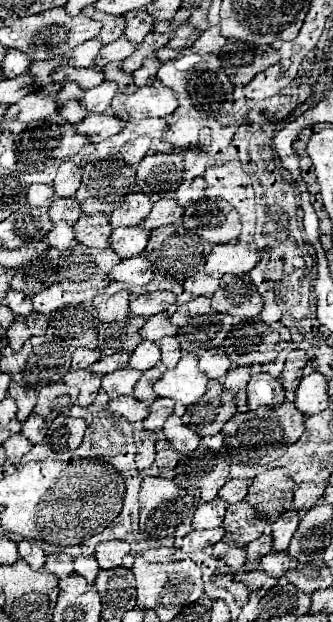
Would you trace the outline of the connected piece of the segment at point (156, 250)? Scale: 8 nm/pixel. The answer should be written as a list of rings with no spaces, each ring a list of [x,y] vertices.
[[[182,217],[168,225],[168,227],[160,227],[154,229],[154,233],[148,239],[148,247],[144,251],[146,259],[154,265],[154,275],[156,277],[166,277],[166,279],[174,279],[174,281],[184,281],[188,275],[198,273],[198,269],[204,265],[206,255],[210,253],[212,245],[210,241],[198,237],[194,231],[184,229],[182,227]]]

